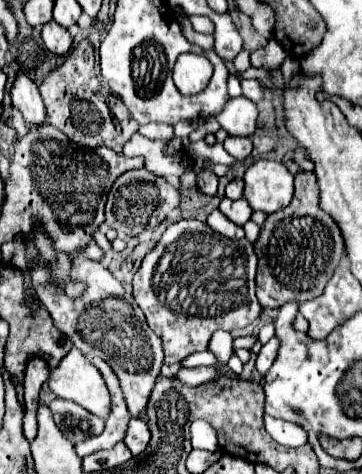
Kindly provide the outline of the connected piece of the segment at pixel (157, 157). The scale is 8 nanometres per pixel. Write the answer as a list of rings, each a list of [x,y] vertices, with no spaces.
[[[134,134],[124,146],[126,156],[142,156],[148,164],[148,170],[166,180],[176,180],[190,168],[190,156],[186,150],[166,154],[168,140],[150,140],[140,134]]]

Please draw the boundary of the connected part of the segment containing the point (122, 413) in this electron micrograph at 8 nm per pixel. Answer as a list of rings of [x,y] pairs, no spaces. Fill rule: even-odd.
[[[92,358],[92,362],[102,372],[102,376],[104,376],[104,380],[108,384],[108,390],[112,394],[112,414],[108,416],[106,428],[104,428],[104,432],[100,436],[76,444],[76,454],[82,456],[82,458],[88,456],[88,454],[92,454],[92,452],[98,452],[98,450],[114,448],[120,440],[124,440],[124,434],[128,430],[128,422],[132,418],[130,412],[128,412],[128,408],[126,408],[126,400],[124,400],[120,382],[118,382],[116,374],[112,372],[112,368],[102,358]]]

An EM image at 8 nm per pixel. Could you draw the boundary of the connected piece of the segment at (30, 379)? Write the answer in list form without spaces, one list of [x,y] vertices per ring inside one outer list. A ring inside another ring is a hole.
[[[34,356],[26,364],[24,372],[24,400],[26,400],[26,414],[24,414],[24,436],[28,442],[36,438],[36,408],[38,408],[38,394],[42,384],[48,380],[50,368],[48,362]]]

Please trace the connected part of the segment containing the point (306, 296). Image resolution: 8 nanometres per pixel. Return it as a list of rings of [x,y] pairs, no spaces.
[[[314,172],[296,176],[296,192],[290,206],[268,216],[256,248],[256,296],[262,308],[280,308],[288,300],[306,302],[320,296],[344,256],[344,238],[334,218],[320,208],[320,188]]]

